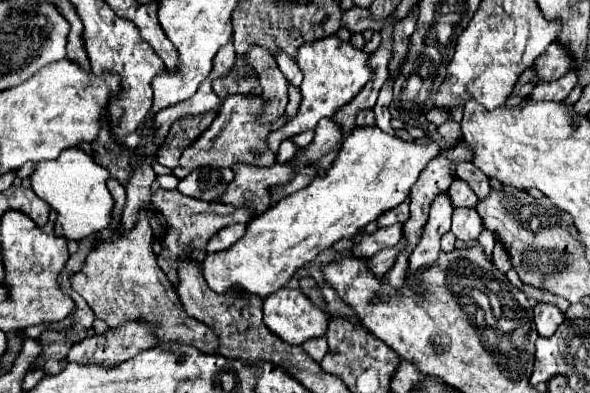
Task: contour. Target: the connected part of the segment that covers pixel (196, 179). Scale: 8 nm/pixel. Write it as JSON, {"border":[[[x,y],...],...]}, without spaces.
{"border":[[[202,166],[192,170],[184,180],[180,180],[178,190],[190,198],[216,202],[216,198],[222,196],[222,192],[226,190],[232,178],[234,178],[234,172],[230,168]]]}

